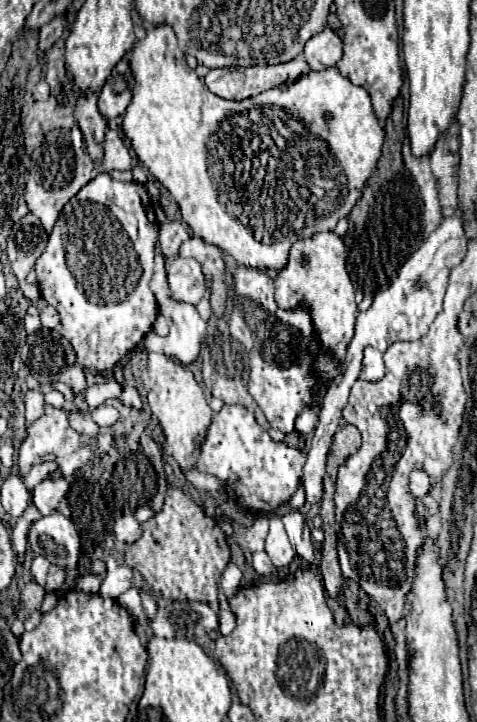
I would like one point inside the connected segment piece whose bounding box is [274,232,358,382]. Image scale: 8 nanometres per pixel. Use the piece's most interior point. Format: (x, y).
(315, 273)

